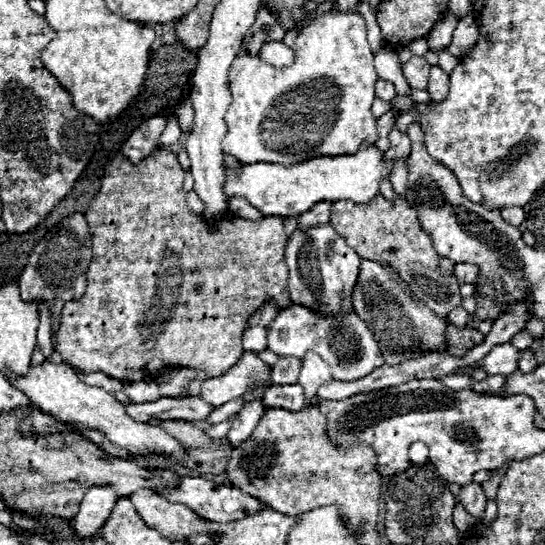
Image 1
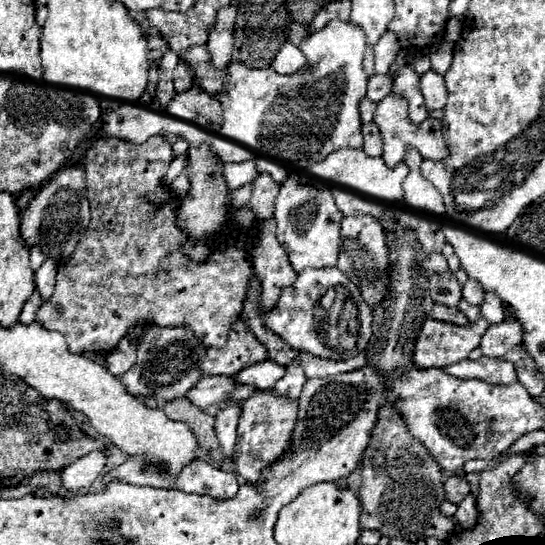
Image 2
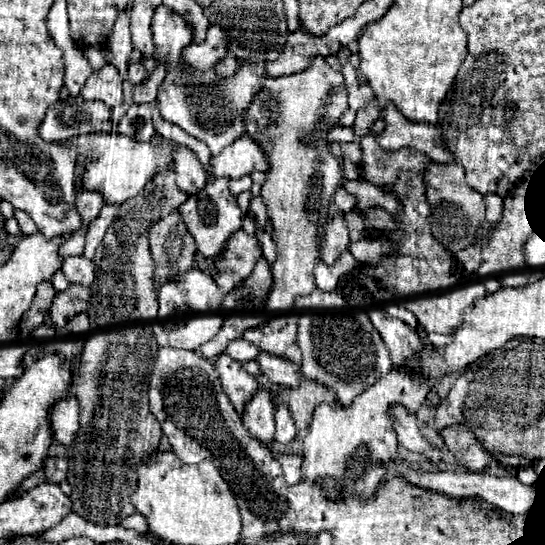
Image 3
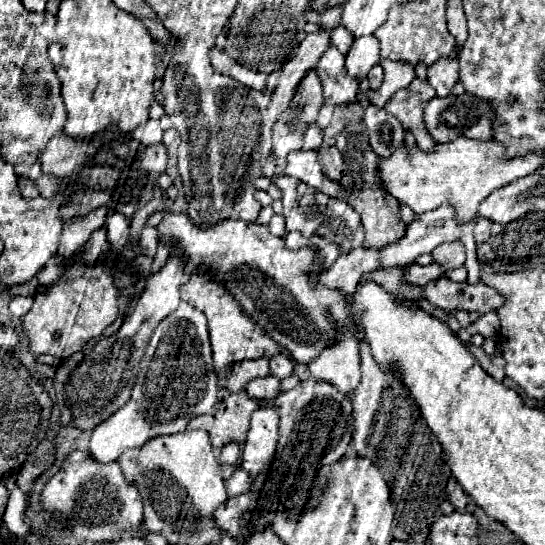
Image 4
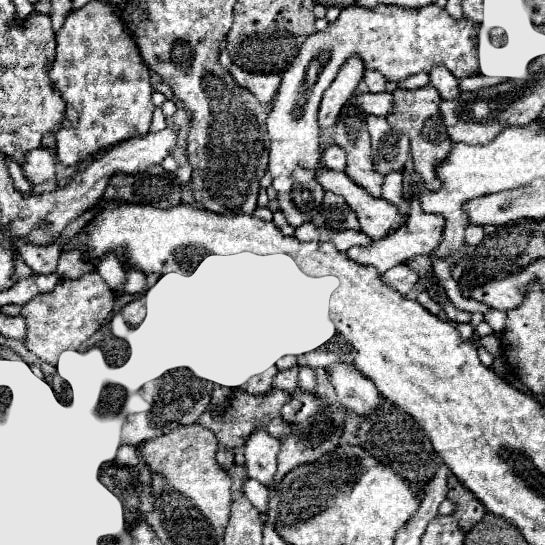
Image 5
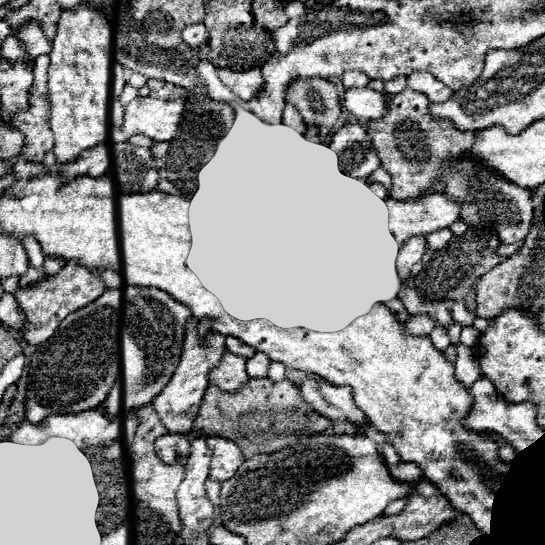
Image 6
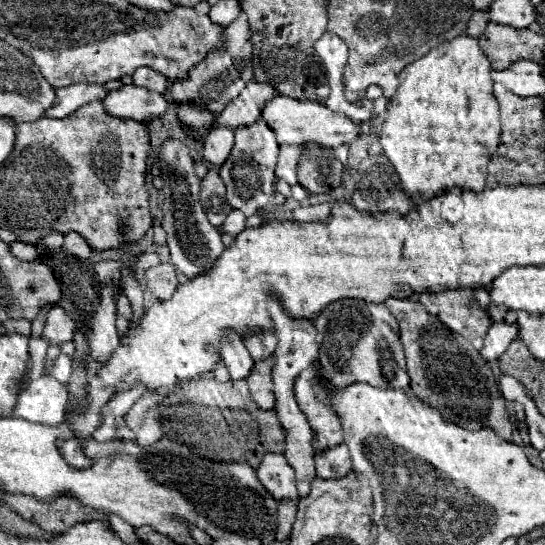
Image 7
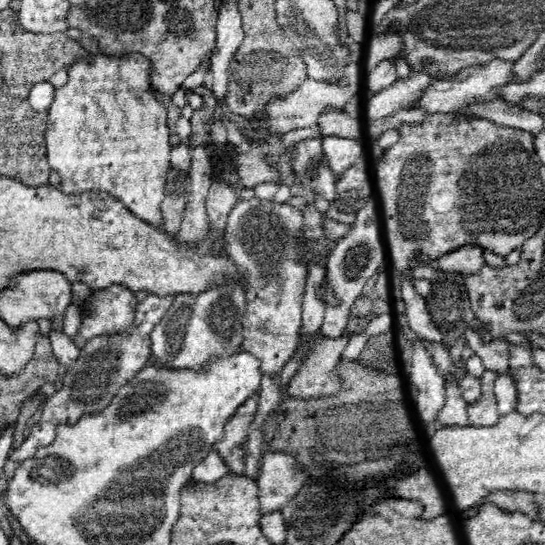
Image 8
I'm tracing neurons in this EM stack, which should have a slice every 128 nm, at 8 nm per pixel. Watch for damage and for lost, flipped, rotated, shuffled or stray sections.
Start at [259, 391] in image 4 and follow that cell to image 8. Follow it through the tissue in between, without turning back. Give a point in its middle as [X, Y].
[355, 261]

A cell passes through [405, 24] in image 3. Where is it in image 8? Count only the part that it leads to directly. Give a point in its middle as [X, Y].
[106, 133]

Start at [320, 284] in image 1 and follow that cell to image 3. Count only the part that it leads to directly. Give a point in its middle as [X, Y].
[212, 216]

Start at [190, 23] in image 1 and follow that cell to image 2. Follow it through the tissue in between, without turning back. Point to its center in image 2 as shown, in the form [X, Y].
[184, 31]

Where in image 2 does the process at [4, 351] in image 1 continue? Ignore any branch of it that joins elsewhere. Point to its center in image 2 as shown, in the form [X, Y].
[4, 274]

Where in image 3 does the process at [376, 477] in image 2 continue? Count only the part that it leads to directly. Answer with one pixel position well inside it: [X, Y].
[111, 387]

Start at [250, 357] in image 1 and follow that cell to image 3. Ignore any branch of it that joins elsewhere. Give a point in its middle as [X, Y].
[280, 337]

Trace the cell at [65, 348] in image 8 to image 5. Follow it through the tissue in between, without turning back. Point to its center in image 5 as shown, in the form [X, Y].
[15, 327]

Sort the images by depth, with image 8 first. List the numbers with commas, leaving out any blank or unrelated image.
8, 7, 6, 5, 4, 3, 2, 1

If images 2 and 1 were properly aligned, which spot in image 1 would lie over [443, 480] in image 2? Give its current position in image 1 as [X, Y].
[460, 491]

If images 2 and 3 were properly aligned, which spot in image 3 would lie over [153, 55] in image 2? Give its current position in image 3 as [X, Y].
[360, 38]

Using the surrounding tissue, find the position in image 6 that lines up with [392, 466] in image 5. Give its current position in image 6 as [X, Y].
[355, 462]

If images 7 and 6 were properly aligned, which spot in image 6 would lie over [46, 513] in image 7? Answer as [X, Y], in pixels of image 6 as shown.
[457, 513]

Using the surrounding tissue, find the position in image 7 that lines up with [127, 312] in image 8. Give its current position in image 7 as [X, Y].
[426, 313]

